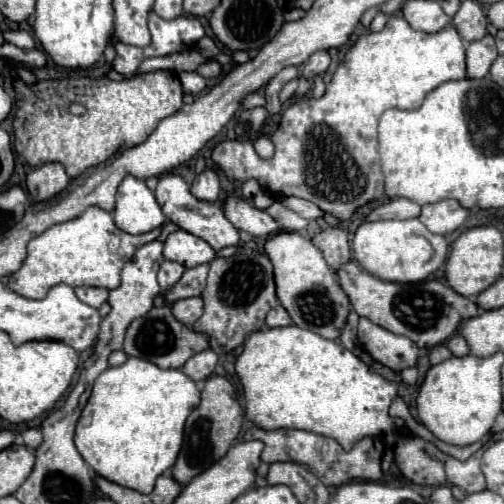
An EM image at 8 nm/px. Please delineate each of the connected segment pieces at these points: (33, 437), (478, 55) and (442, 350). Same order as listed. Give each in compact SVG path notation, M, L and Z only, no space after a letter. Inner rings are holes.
M28 428L22 432L22 440L28 448L36 448L40 442L42 442L42 434L38 428Z
M486 34L478 42L470 42L466 50L466 64L468 64L468 78L482 80L488 72L492 62L498 58L498 50L494 44L494 38Z
M444 344L432 348L430 352L430 364L440 364L442 360L448 360L448 358L452 358L452 352Z

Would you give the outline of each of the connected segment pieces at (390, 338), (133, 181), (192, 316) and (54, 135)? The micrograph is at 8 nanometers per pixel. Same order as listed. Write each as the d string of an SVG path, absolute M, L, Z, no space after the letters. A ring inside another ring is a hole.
M360 318L358 322L358 342L374 360L394 372L416 366L418 346L406 336L386 332L368 318Z
M126 176L116 192L116 210L114 222L126 234L144 234L166 220L160 210L154 192L138 178Z
M184 298L184 300L176 300L172 304L172 312L174 316L186 324L186 326L192 326L204 312L204 302L200 298Z
M170 70L146 72L120 82L110 78L64 78L40 80L32 86L16 76L12 84L16 92L16 152L22 154L30 166L60 162L70 178L106 162L122 146L130 148L142 144L160 120L182 108L184 96L178 74ZM70 104L82 104L86 112L82 116L74 116L70 112Z

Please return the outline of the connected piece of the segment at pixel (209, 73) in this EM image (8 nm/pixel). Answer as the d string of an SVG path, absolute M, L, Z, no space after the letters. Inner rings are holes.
M210 60L210 62L202 64L202 66L198 66L198 70L196 70L196 72L198 72L198 74L202 74L204 78L212 78L212 76L218 76L218 74L222 72L222 66L220 66L218 62Z

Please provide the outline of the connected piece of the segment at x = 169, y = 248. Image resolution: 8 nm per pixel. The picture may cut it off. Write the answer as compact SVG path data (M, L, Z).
M186 230L172 232L164 242L162 254L166 260L174 260L186 268L194 268L198 264L212 262L216 258L216 252L208 242Z

